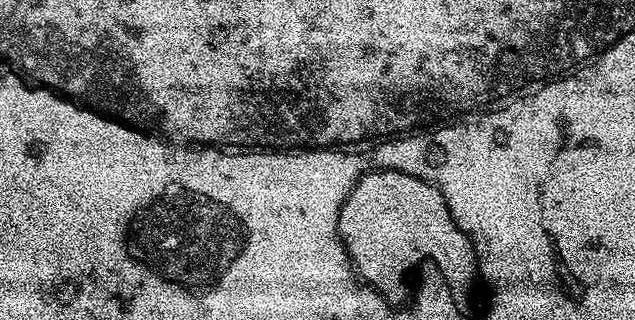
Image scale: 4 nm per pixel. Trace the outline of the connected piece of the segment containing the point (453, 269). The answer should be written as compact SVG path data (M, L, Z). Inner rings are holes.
M371 170L364 174L342 204L338 228L356 273L393 304L403 303L408 294L409 279L400 278L400 270L401 274L407 272L414 259L425 260L431 254L440 265L439 277L448 281L447 289L456 295L457 303L470 301L476 282L478 286L472 241L454 224L440 189L426 180L418 180L418 176L406 176L406 172L397 170ZM400 246L412 246L412 255L400 258Z

